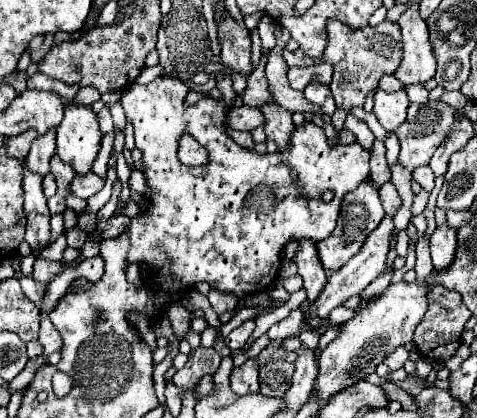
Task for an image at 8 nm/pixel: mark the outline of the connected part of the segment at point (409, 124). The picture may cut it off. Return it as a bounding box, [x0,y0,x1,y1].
[396,101,456,171]

